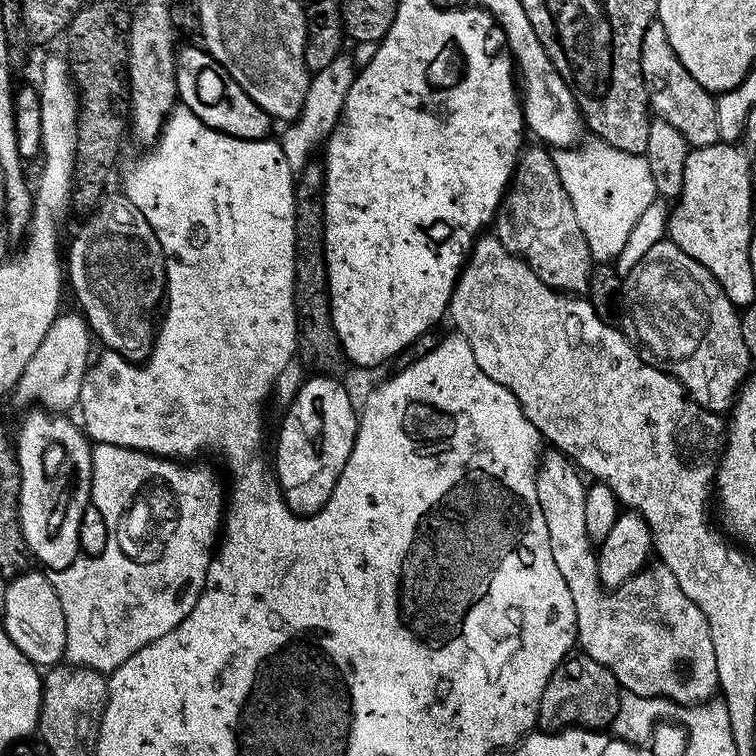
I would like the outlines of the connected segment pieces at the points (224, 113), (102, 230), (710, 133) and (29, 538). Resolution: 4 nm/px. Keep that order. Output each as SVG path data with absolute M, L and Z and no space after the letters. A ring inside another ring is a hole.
M203 47L183 48L176 54L176 94L179 103L188 108L203 124L227 136L243 140L271 137L274 121L271 116L234 82L232 75Z
M109 191L100 204L87 213L84 225L66 248L66 280L72 284L79 311L97 341L104 343L109 352L125 356L129 362L143 361L150 353L154 343L154 317L165 299L164 265L166 263L162 246L156 237L156 231L146 222L142 210L138 210L123 191Z
M658 22L652 23L642 38L642 78L646 82L651 111L659 119L670 122L670 126L674 126L674 130L678 130L688 140L689 145L714 144L720 140L720 127L716 114L717 97L707 92L694 78L694 74L690 74L690 70L682 66L678 54L674 54L674 46L670 46L670 34L666 34L666 26Z
M32 410L24 420L24 429L14 440L16 463L20 470L20 521L22 534L30 546L33 557L45 564L45 569L59 570L70 566L81 555L78 526L82 514L89 507L92 494L92 444L83 427L75 419L47 410Z

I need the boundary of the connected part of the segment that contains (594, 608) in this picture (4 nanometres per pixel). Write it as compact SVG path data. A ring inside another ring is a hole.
M553 447L543 453L536 469L538 506L542 506L542 518L546 518L546 530L550 534L550 554L554 554L554 566L558 566L558 574L566 578L570 598L574 598L579 651L590 654L594 662L602 662L602 666L610 669L625 692L642 696L662 696L666 700L673 700L675 704L689 706L711 701L717 695L720 683L710 626L702 610L698 610L698 606L694 606L694 602L690 602L690 598L682 594L678 578L674 578L674 574L670 574L666 567L648 566L629 578L625 584L609 592L600 584L596 564L598 552L586 532L587 487L586 480L584 482L583 479L585 480L585 477L580 469Z

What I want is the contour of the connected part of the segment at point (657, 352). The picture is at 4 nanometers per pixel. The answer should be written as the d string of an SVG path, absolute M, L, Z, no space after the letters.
M665 238L646 250L642 262L638 262L623 281L622 331L636 347L636 353L665 376L673 376L698 406L717 414L727 413L736 402L740 385L750 375L750 357L746 342L742 342L740 312L730 298L726 298L714 274L710 274L706 266L694 262L694 258L690 258L690 254L683 252L673 240Z

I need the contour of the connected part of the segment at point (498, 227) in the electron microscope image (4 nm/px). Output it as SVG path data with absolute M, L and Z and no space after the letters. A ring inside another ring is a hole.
M529 145L521 153L516 171L513 172L513 181L492 223L494 234L511 253L525 260L547 285L569 294L585 293L594 267L589 243L586 242L582 228L578 225L578 216L574 212L573 203L570 202L569 195L562 186L562 180L558 178L551 153L543 145L533 145L532 147Z

